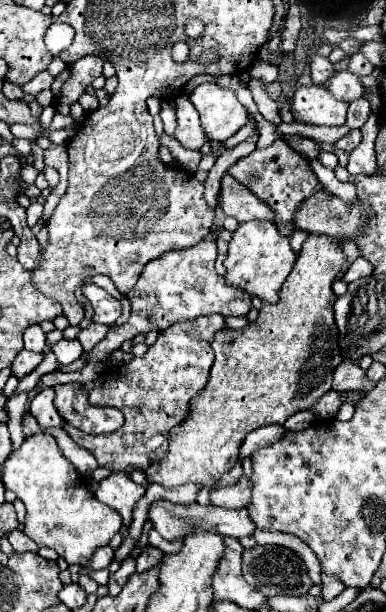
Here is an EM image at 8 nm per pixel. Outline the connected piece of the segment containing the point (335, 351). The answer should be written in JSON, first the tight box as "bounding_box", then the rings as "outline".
{"bounding_box":[146,234,344,488],"outline":[[[310,234],[302,244],[302,252],[280,290],[280,302],[264,304],[260,308],[258,320],[249,323],[246,328],[216,334],[212,342],[216,360],[210,370],[210,380],[204,390],[192,400],[186,420],[172,428],[168,438],[168,452],[164,454],[164,458],[158,458],[146,470],[148,484],[174,488],[192,482],[202,488],[212,488],[222,478],[222,474],[226,474],[238,462],[238,450],[248,432],[266,424],[284,424],[292,414],[308,410],[322,394],[332,388],[332,372],[342,362],[338,328],[332,310],[336,302],[332,282],[342,264],[344,252],[336,240],[324,234]]]}

